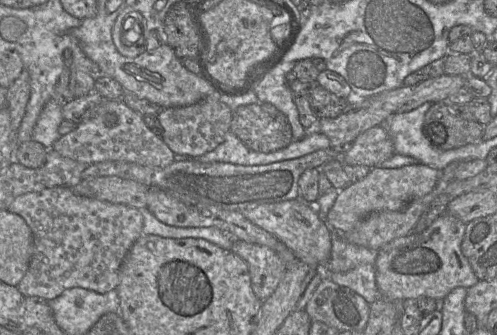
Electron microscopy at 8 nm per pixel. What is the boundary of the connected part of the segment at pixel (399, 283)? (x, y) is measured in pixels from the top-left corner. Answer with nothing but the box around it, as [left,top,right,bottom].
[374,212,479,301]

